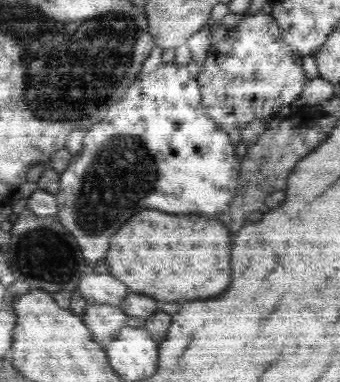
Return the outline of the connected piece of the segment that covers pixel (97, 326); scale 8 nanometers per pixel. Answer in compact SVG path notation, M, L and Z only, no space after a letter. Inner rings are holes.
M86 305L81 318L103 348L128 324L127 315L117 305Z

